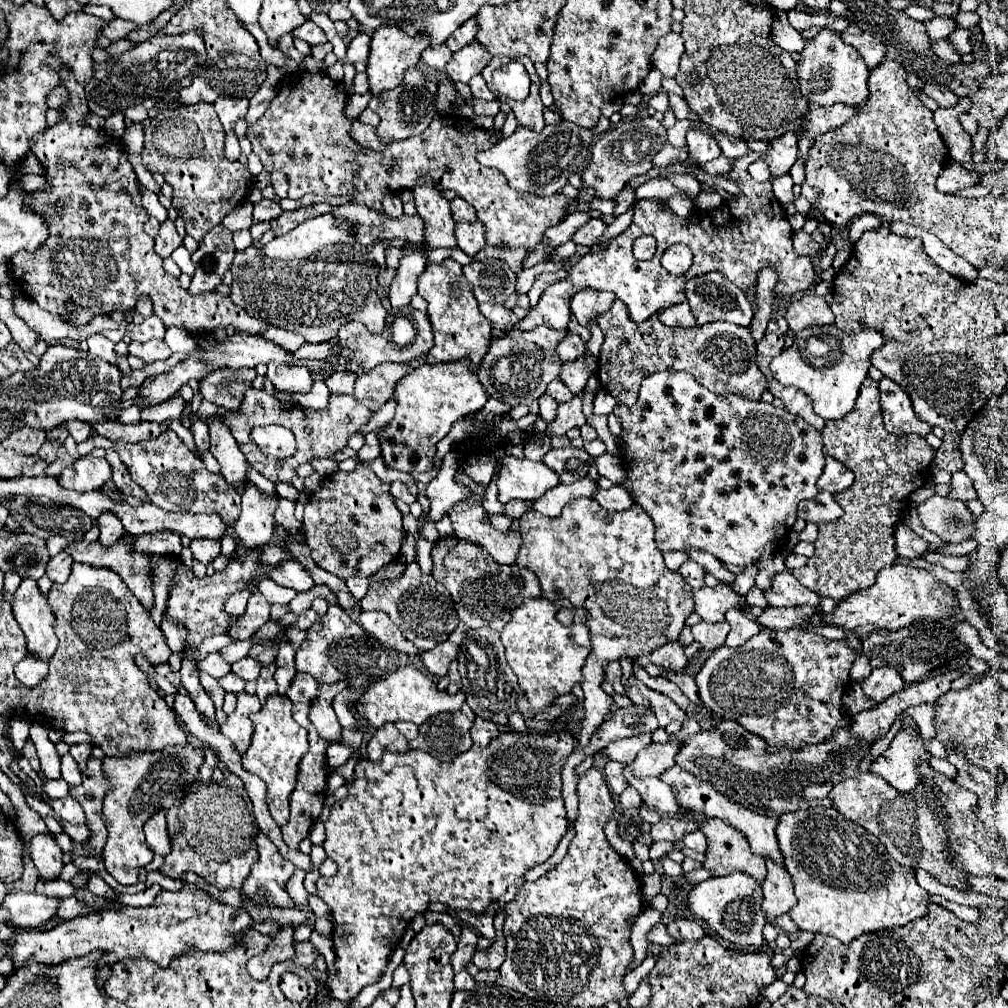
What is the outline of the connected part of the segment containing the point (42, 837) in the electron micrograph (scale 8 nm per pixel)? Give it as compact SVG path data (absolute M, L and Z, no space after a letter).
M39 833L31 839L31 859L45 879L53 879L61 871L61 855L63 851L57 841L53 841L53 835Z

